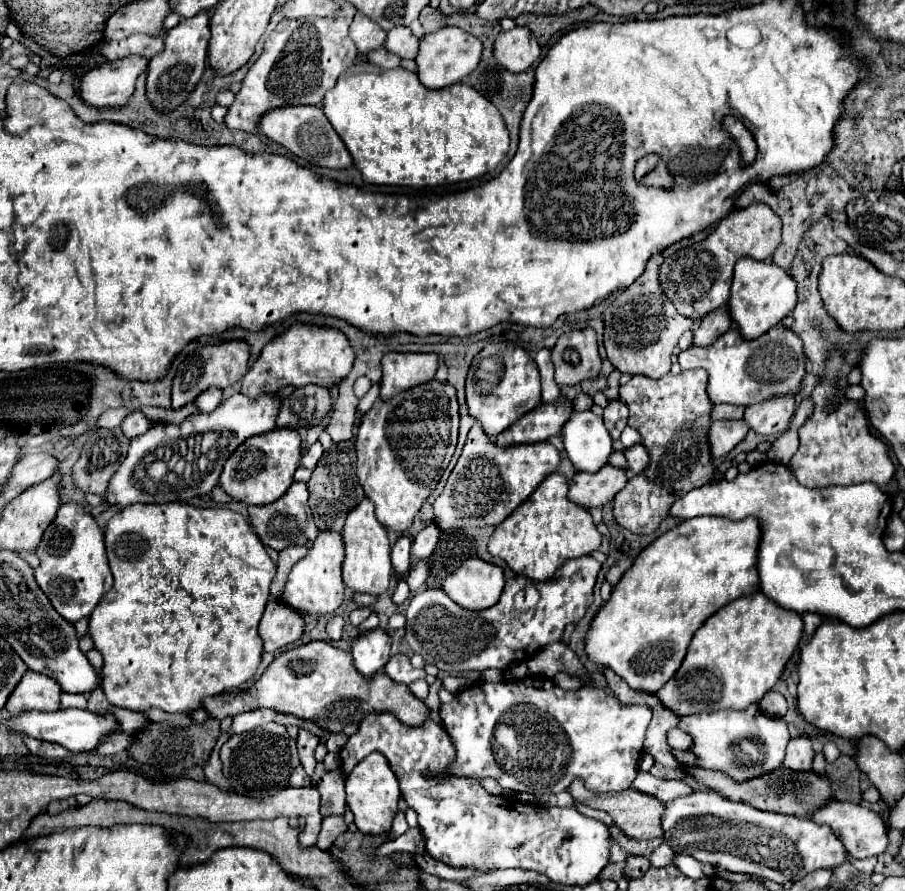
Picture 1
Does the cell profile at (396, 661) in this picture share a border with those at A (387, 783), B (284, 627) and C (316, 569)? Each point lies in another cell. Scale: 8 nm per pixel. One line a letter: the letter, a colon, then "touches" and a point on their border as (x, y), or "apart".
A: apart
B: apart
C: apart

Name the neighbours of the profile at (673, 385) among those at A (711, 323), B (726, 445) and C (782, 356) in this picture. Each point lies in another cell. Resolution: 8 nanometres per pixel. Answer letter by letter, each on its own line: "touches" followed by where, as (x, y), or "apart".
A: apart
B: touches (709, 439)
C: touches (707, 380)

